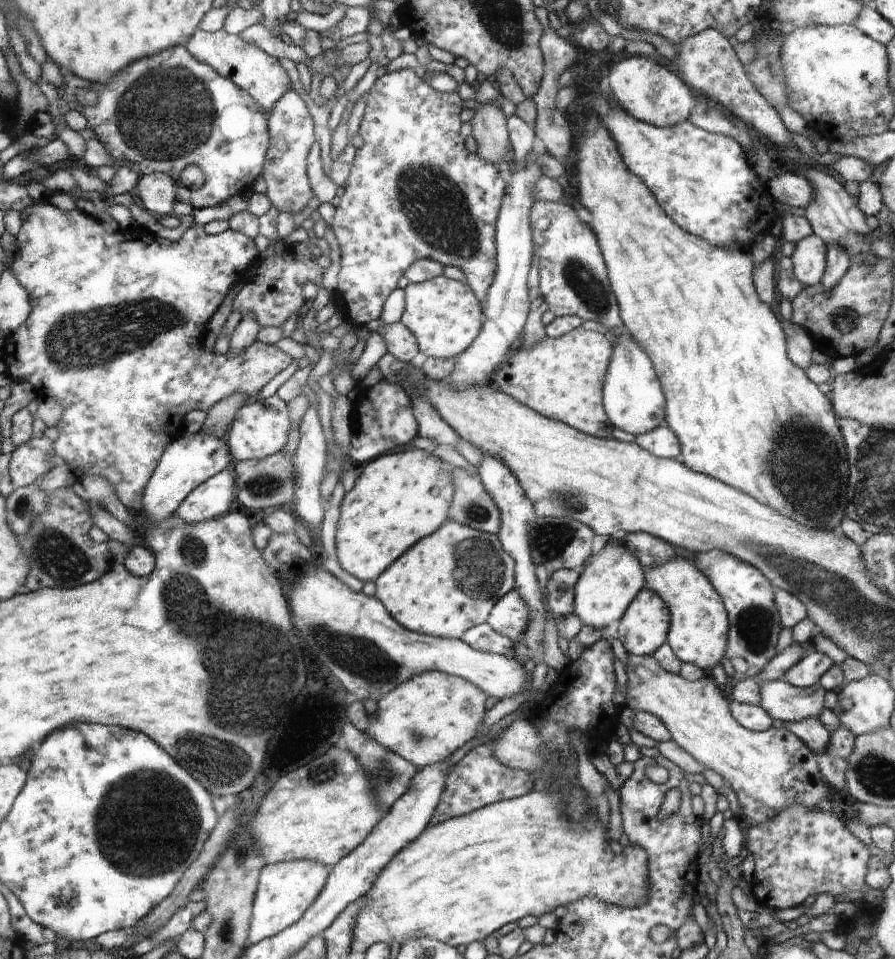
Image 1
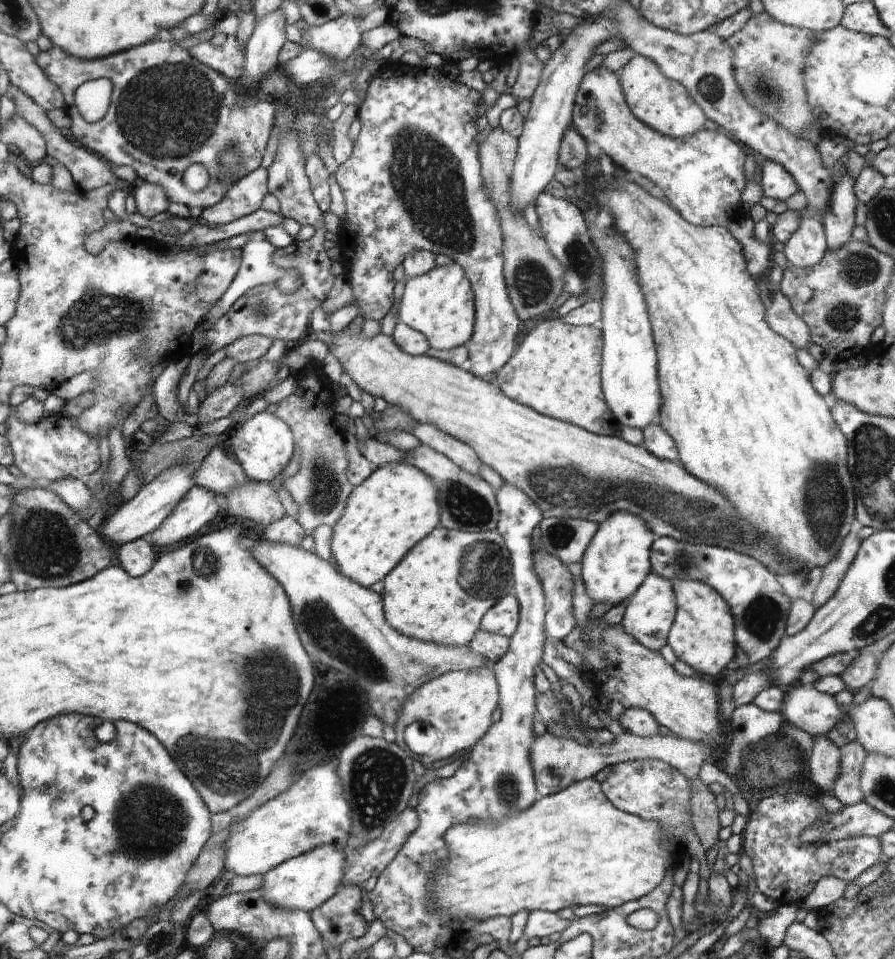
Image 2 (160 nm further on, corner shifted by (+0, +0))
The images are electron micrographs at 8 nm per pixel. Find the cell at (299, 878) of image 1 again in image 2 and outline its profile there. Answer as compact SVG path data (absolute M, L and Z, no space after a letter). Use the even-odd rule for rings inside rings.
M318 846L316 850L292 858L262 875L260 890L265 901L280 907L280 910L304 910L310 913L340 892L344 885L344 868L345 850L336 846Z

